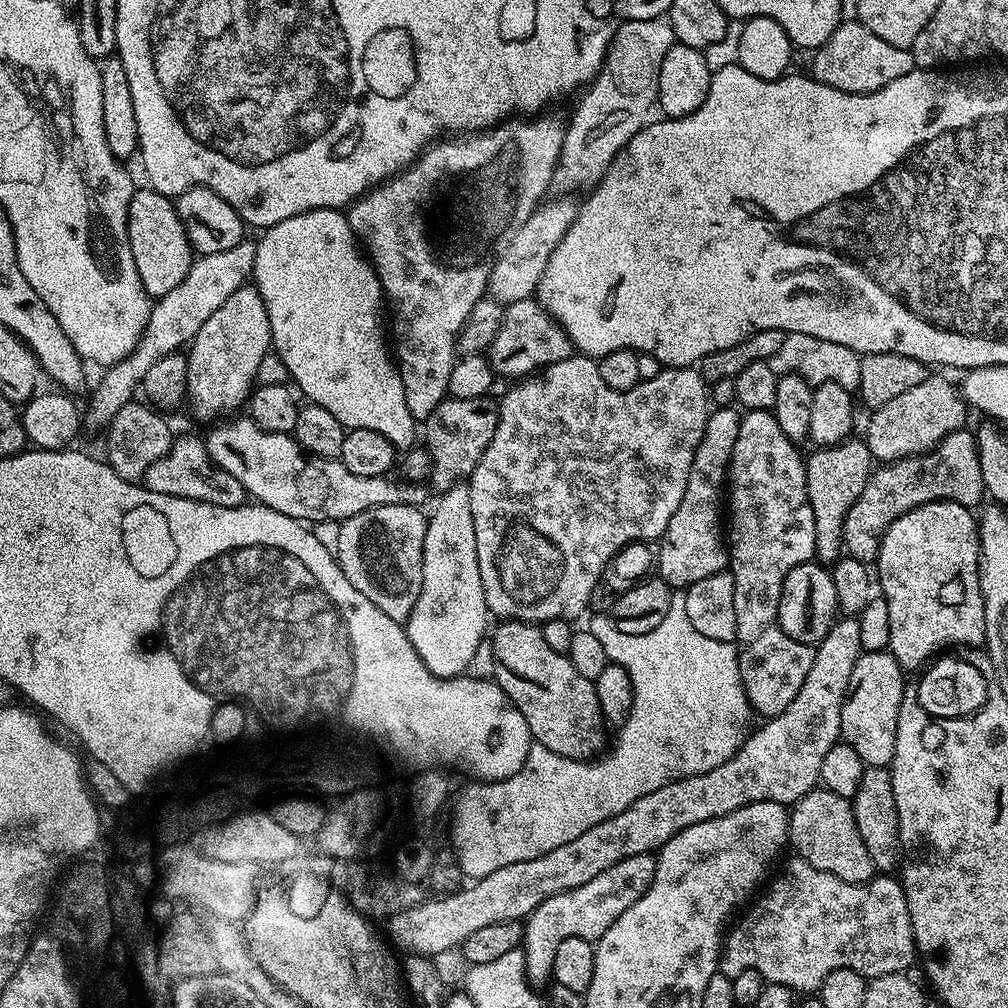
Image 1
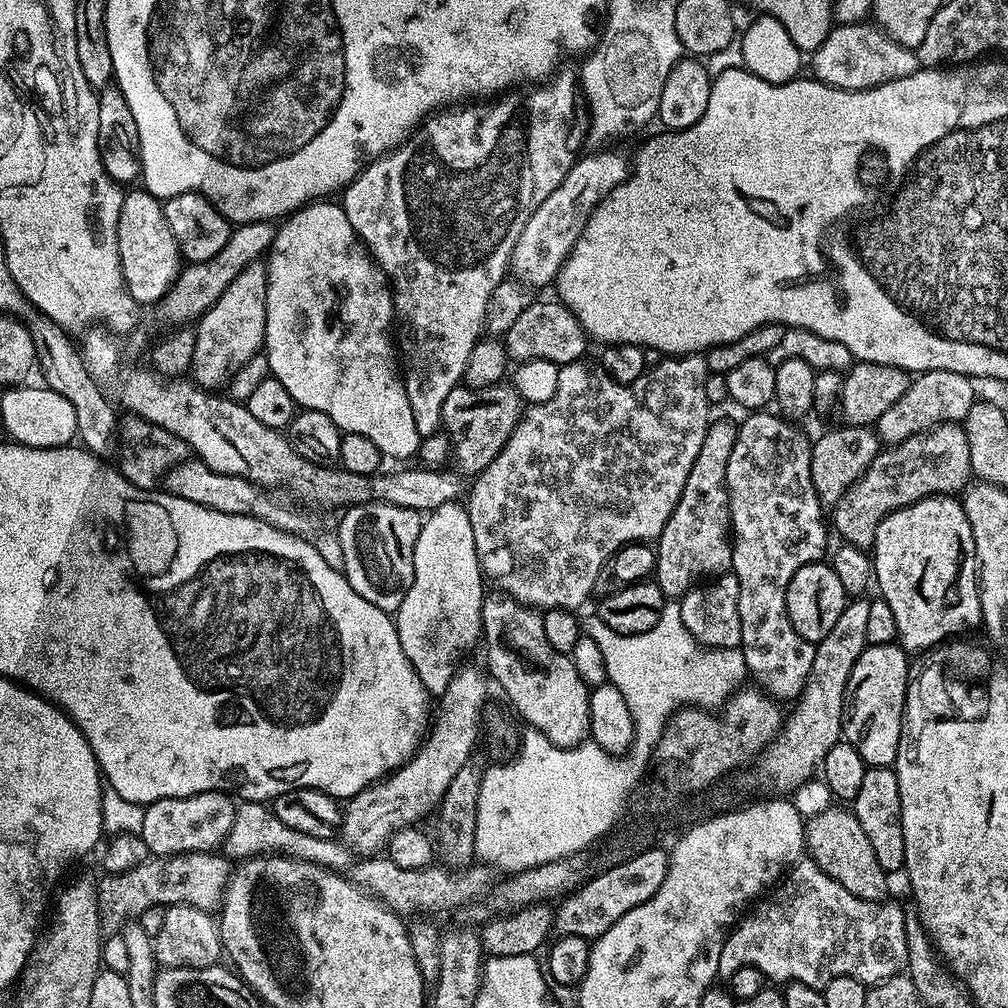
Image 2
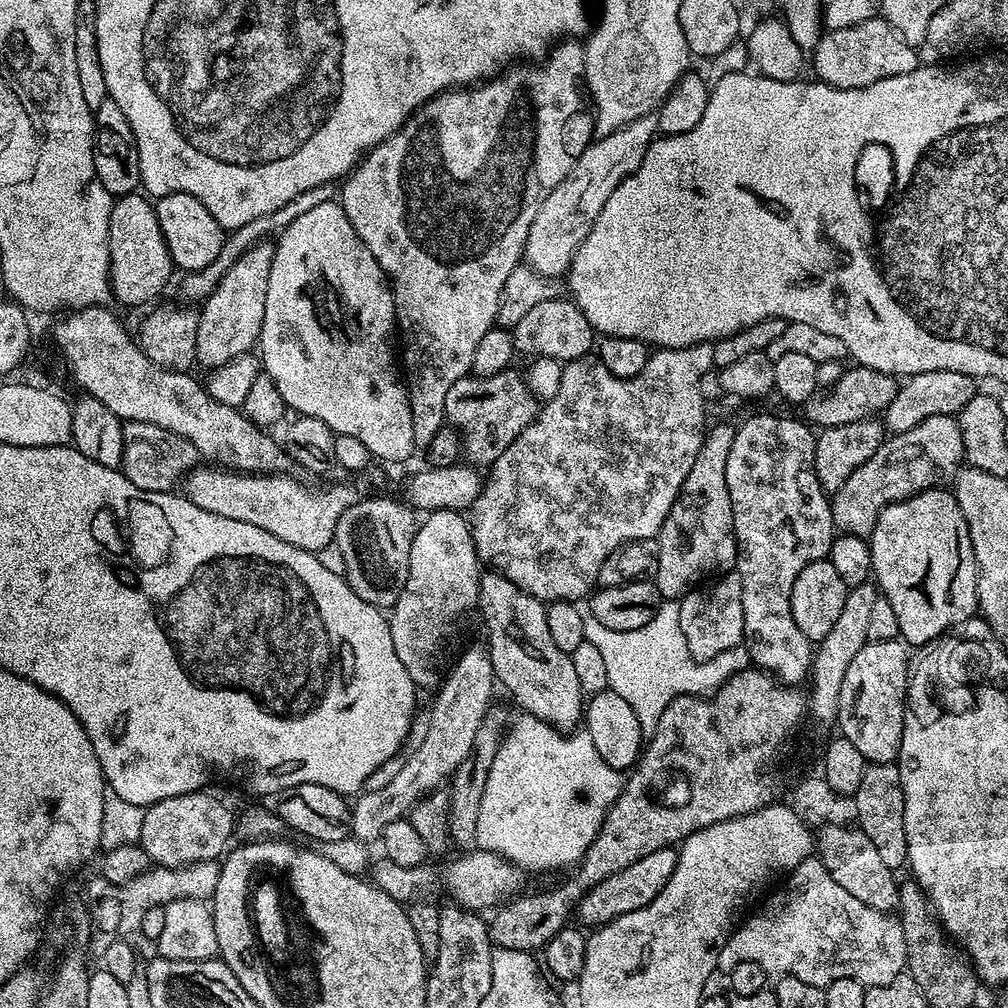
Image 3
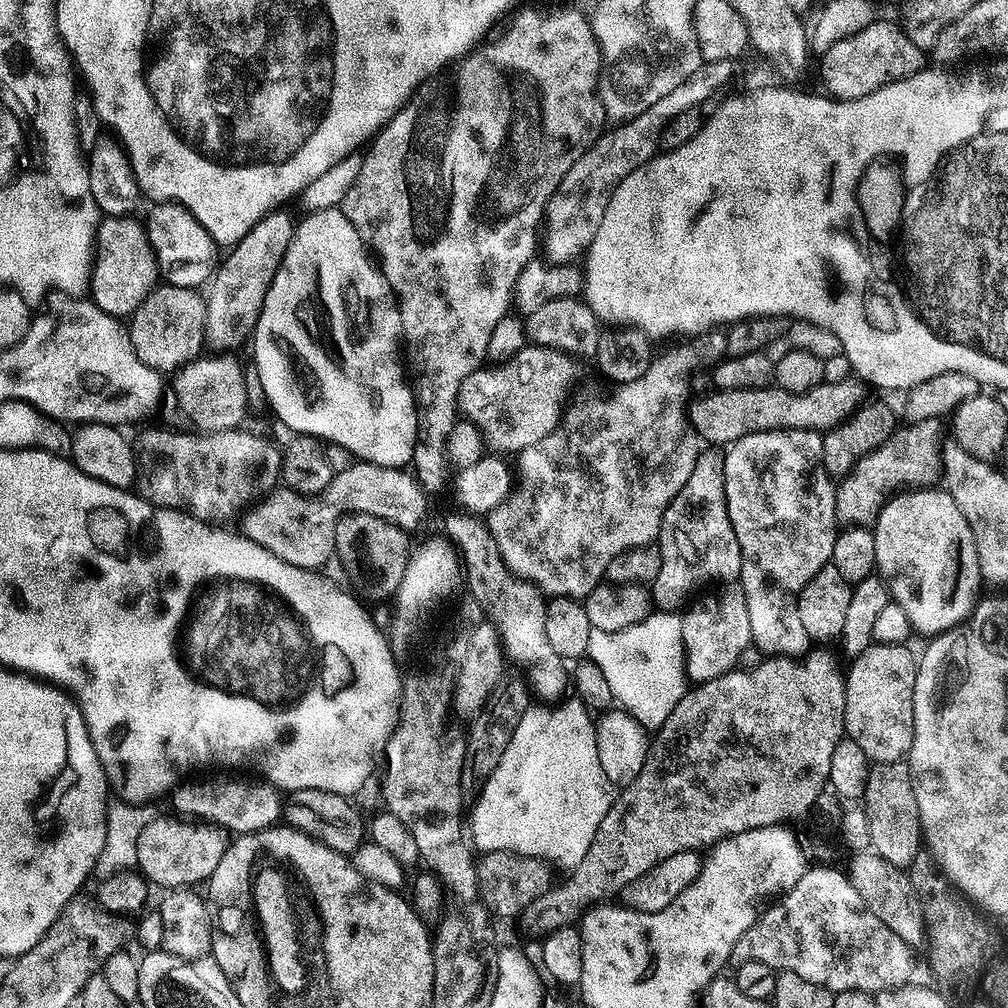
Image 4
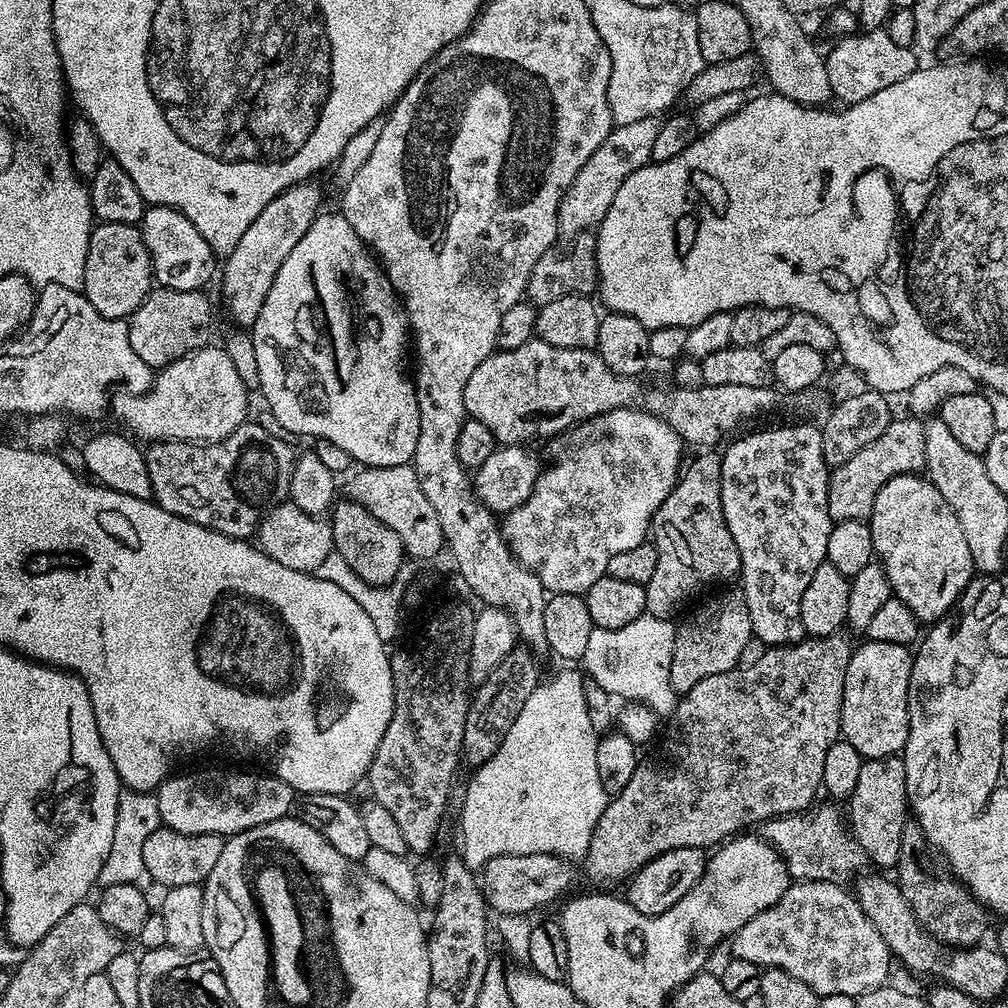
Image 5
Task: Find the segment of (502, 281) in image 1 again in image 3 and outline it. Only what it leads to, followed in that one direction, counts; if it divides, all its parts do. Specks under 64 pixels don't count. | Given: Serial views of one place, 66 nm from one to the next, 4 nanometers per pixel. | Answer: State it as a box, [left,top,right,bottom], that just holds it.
[523,113,659,277]

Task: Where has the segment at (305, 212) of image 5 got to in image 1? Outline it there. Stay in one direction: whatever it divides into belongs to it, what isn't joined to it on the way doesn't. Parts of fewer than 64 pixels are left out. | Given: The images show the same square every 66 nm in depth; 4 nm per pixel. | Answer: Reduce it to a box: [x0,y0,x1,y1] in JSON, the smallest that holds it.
[187,286,272,422]

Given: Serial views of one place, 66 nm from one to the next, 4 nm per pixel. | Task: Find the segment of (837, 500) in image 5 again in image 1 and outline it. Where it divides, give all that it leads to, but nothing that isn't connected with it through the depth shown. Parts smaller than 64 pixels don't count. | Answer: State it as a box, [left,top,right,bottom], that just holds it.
[844,431,986,565]

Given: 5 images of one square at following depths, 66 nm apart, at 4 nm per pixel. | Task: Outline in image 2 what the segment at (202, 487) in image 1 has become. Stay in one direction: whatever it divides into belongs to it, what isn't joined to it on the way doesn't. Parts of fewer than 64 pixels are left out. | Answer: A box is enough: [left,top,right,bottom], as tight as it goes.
[162,458,280,525]

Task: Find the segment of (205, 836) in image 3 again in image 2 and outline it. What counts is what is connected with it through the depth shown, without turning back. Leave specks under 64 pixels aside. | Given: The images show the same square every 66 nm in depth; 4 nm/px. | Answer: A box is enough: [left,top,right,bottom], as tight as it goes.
[138,792,238,856]

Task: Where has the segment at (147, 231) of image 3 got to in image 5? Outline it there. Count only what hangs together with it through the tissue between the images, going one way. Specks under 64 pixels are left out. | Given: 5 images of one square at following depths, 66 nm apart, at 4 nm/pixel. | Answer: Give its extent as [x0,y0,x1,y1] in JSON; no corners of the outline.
[83,223,154,320]

